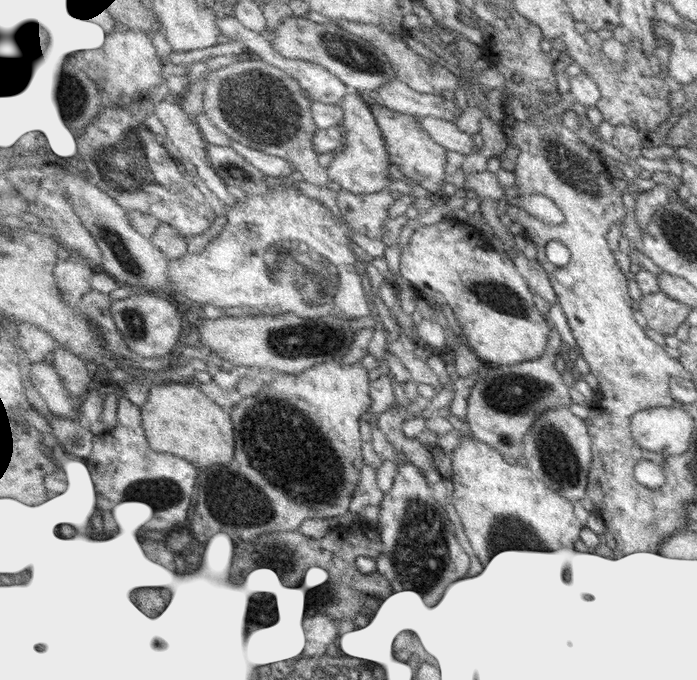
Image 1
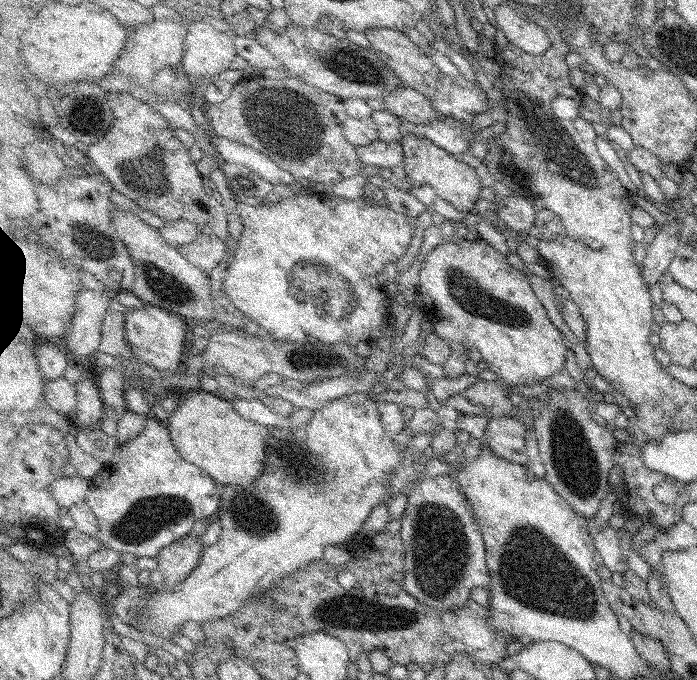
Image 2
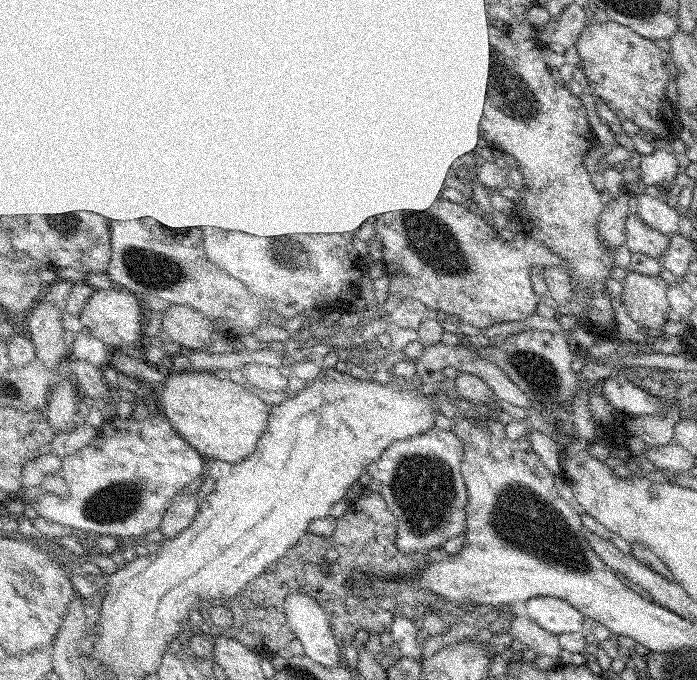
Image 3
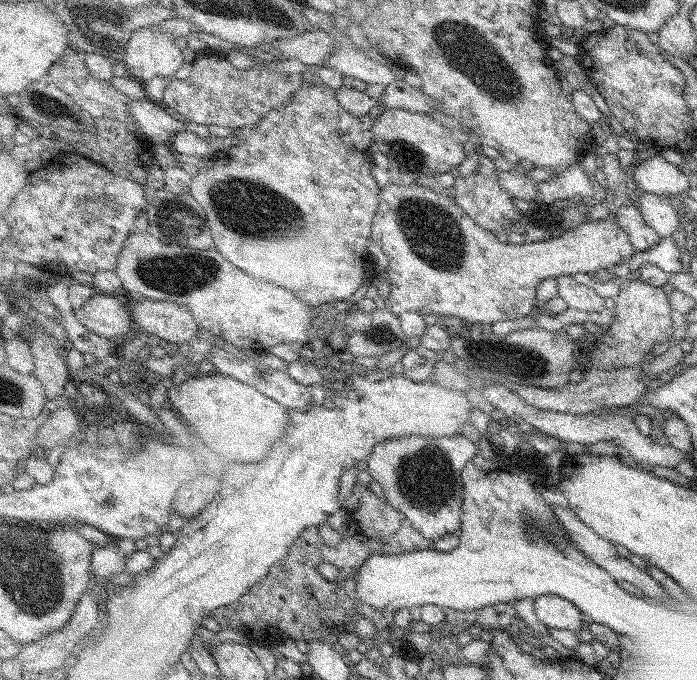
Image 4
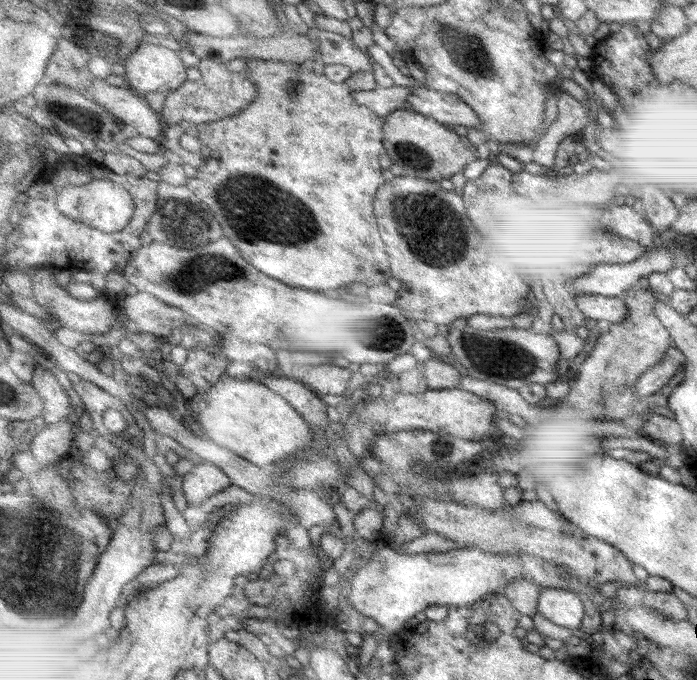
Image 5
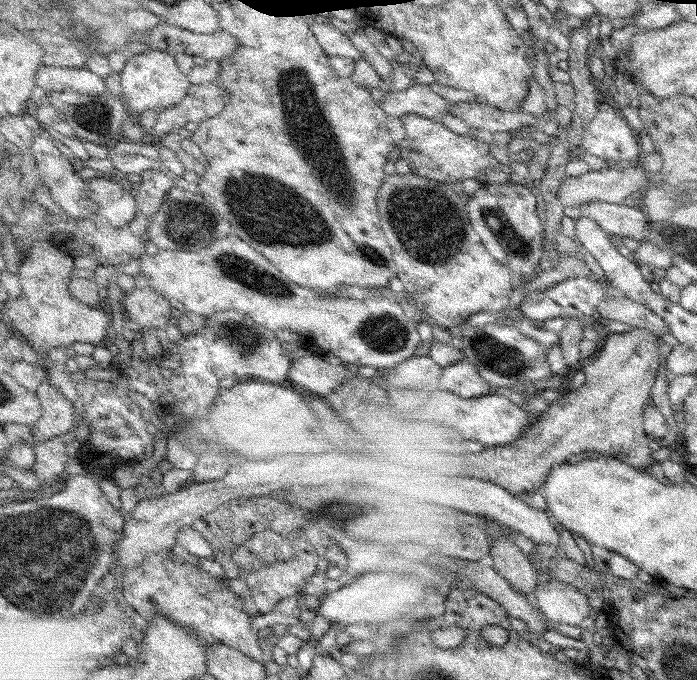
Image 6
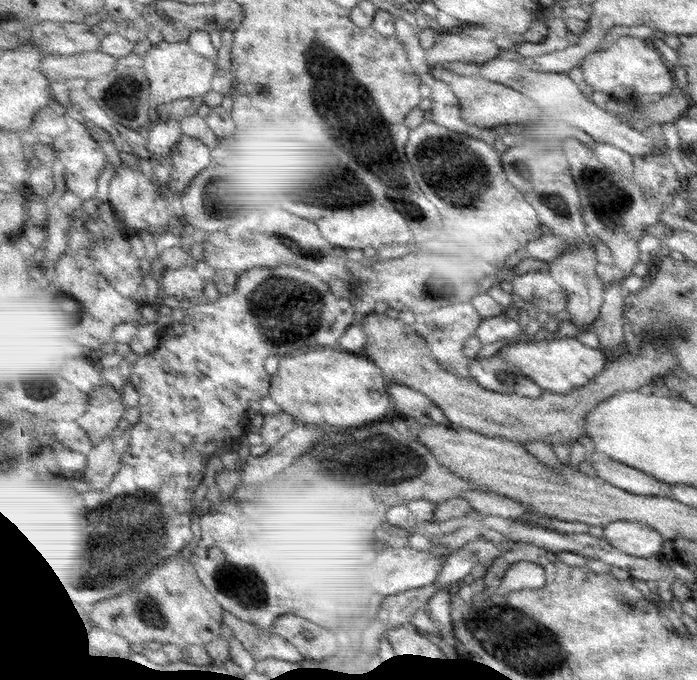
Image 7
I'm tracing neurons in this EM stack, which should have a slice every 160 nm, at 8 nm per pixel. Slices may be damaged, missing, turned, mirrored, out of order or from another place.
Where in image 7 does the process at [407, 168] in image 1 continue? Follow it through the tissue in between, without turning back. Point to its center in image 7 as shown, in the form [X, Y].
[486, 104]

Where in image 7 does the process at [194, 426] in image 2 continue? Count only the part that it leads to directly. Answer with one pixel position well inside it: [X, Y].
[332, 388]

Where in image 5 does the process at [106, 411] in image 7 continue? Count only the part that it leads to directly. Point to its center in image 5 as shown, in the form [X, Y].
[58, 406]

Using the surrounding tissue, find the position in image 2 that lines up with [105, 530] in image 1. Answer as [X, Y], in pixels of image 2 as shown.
[121, 543]

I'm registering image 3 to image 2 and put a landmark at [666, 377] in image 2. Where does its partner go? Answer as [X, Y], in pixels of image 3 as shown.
[637, 321]

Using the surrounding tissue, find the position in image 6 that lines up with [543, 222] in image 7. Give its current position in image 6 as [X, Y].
[507, 280]

